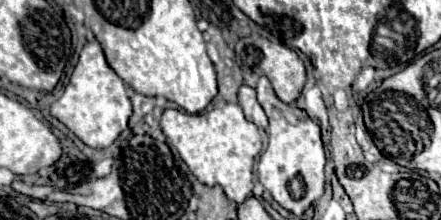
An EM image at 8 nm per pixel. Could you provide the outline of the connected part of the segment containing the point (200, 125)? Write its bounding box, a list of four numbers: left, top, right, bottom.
[160,103,262,203]

